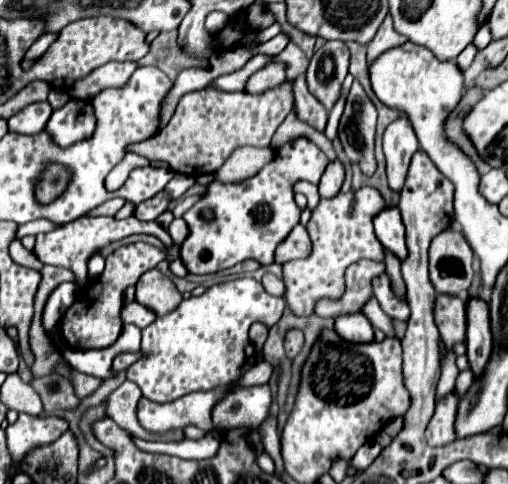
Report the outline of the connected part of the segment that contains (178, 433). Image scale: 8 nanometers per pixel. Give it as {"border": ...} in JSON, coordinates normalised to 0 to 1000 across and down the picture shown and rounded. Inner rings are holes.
{"border":[[[244,787],[232,804],[224,804],[209,829],[209,857],[222,866],[232,880],[248,886],[264,903],[276,907],[291,907],[291,911],[350,911],[362,903],[358,886],[339,886],[331,895],[291,895],[280,878],[274,876],[268,862],[268,845],[272,845],[272,829],[280,824],[276,800],[264,795],[260,787]]]}

